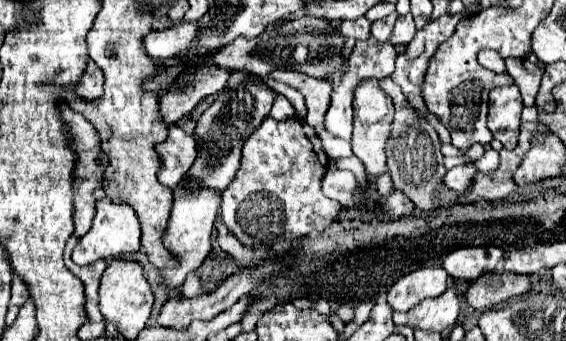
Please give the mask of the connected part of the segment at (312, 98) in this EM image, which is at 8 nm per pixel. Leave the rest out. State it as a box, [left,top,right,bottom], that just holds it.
[268,70,332,132]

